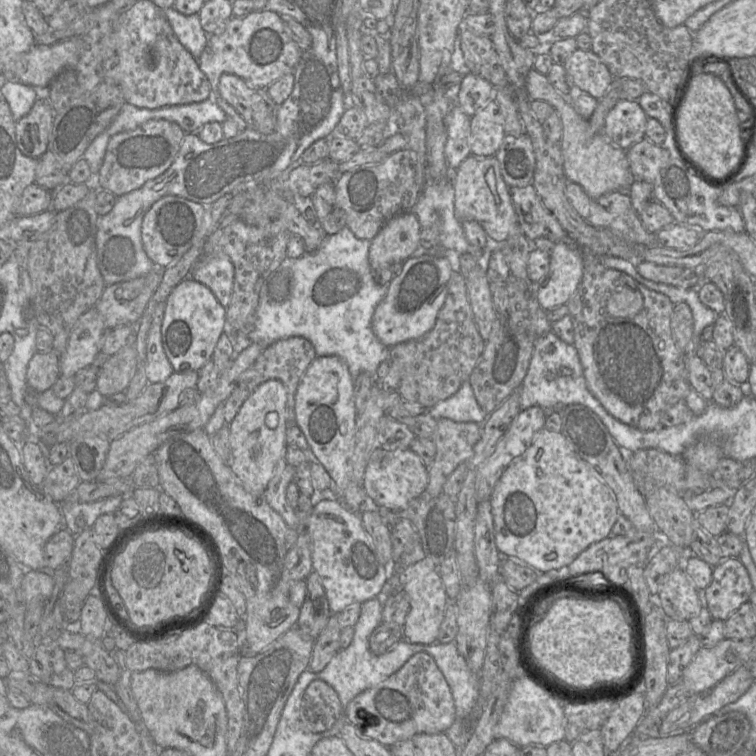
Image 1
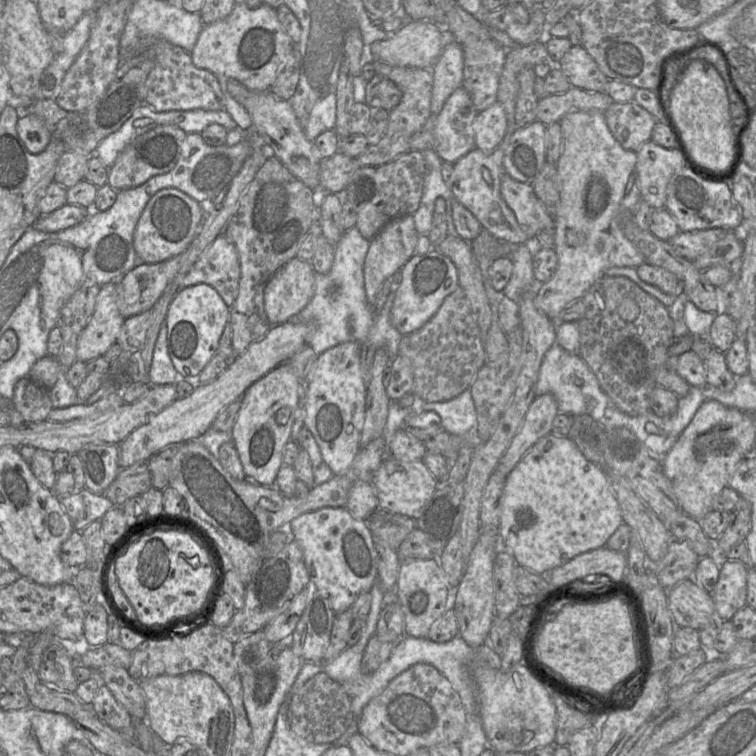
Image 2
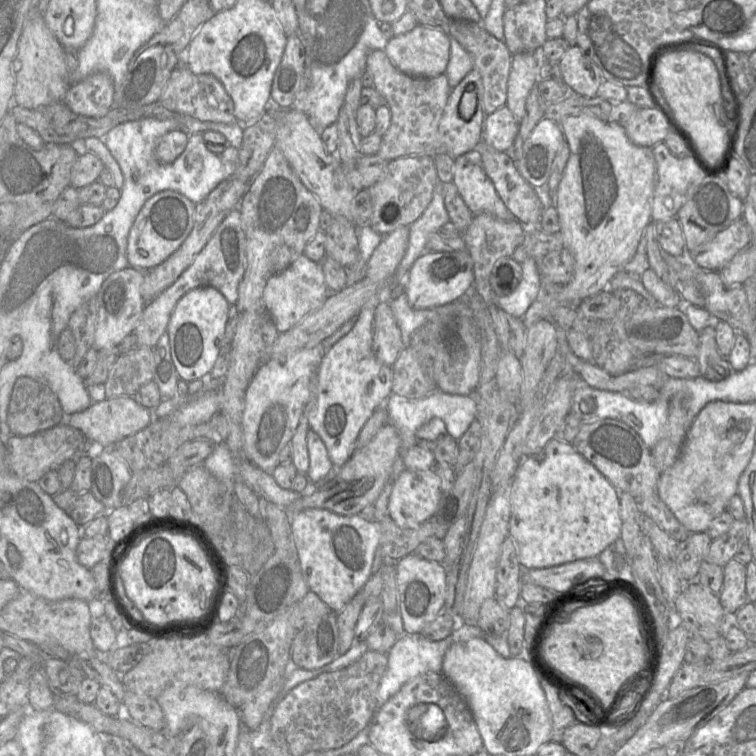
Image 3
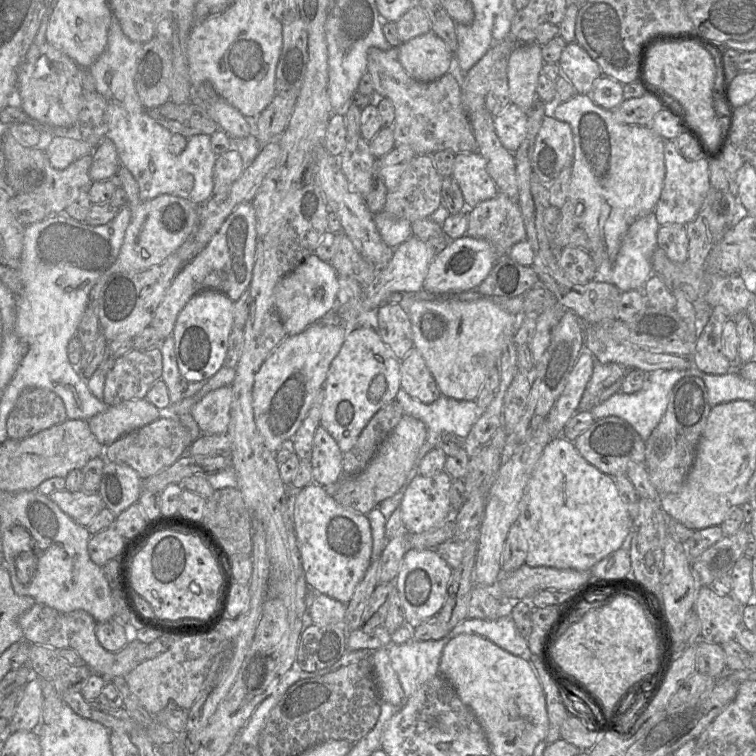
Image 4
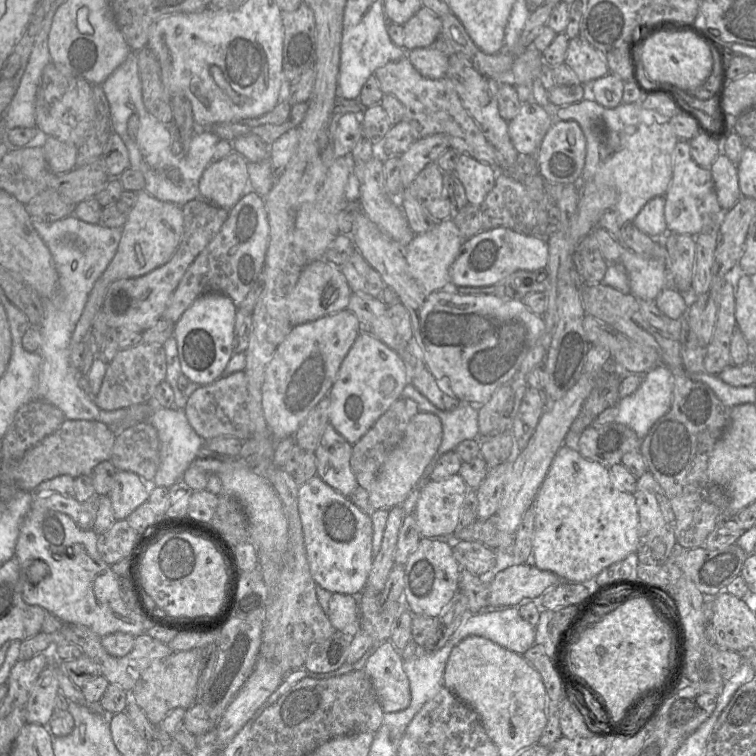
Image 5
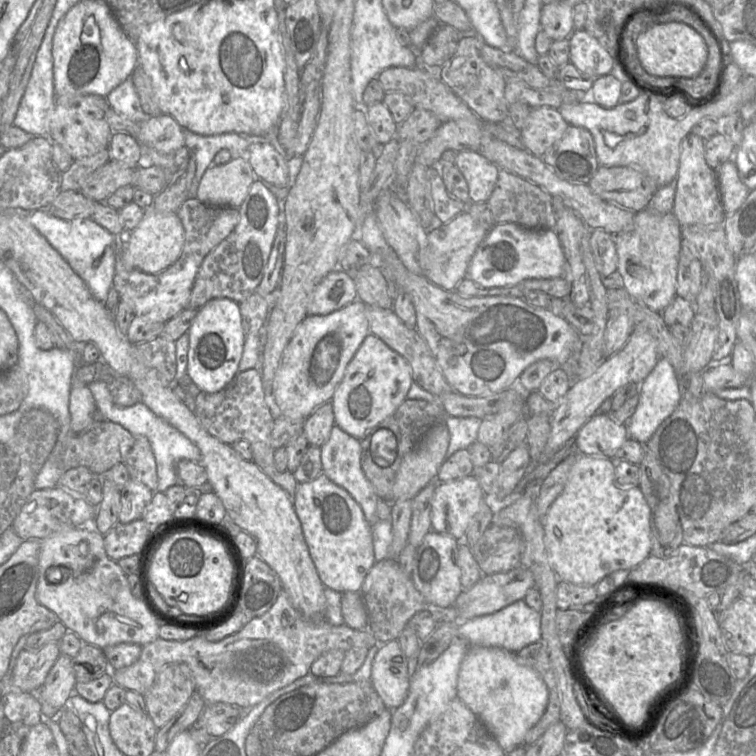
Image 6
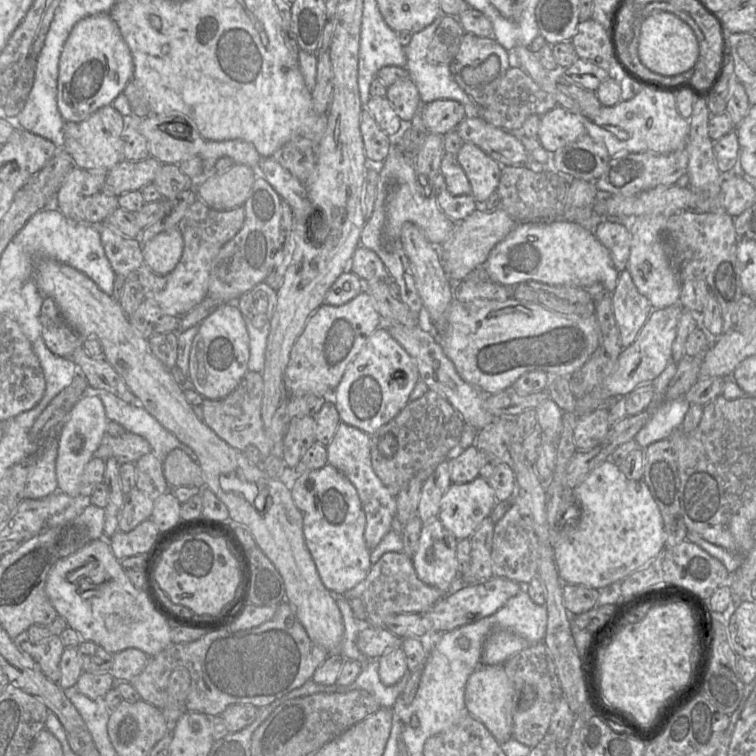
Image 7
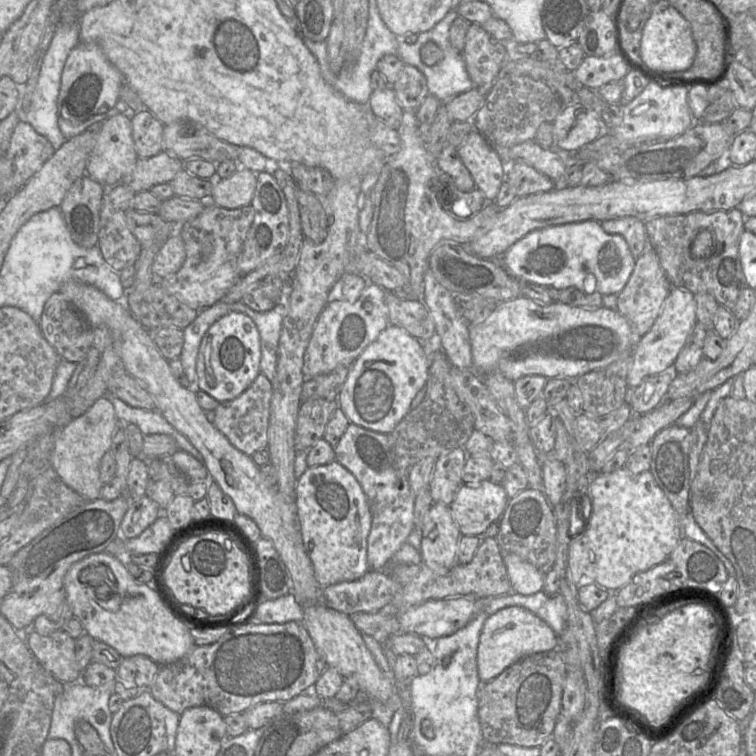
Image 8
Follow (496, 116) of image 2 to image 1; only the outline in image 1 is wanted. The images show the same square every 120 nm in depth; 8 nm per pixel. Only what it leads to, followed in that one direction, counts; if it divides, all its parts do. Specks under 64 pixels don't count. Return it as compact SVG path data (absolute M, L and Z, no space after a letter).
M492 99L471 117L471 154L478 158L493 157L505 136L504 117L498 103Z

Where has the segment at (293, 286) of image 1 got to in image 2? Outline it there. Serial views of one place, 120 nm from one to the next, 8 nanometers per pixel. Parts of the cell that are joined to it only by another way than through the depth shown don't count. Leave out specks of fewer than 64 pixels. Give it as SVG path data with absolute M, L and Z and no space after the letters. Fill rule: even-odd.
M357 227L346 230L335 244L334 262L331 270L327 274L315 274L315 292L312 299L302 311L288 321L314 324L314 331L308 337L307 344L313 348L317 355L349 341L356 341L361 346L375 346L376 350L384 348L391 359L399 354L399 343L403 335L391 324L391 310L396 292L390 291L380 313L373 312L373 308L366 298L364 263L370 243L371 240L364 238ZM350 316L354 317L352 329L348 325Z

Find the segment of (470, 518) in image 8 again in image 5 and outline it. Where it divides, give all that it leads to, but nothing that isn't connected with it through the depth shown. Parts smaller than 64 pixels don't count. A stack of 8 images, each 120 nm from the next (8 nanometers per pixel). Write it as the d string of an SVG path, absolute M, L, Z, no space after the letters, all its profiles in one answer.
M459 474L441 480L430 480L421 490L414 515L422 537L451 538L460 527L461 507L468 486Z

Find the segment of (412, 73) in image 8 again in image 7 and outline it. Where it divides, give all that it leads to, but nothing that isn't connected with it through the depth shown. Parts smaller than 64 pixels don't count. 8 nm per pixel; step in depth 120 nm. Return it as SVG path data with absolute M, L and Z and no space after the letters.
M410 77L402 78L388 87L386 98L405 125L411 122L422 105L418 89Z

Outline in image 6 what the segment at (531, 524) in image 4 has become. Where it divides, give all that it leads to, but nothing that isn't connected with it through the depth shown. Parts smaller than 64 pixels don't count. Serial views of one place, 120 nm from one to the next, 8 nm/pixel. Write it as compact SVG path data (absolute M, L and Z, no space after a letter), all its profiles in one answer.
M574 453L564 490L542 518L550 566L559 581L578 586L595 586L612 572L631 570L651 553L650 519L651 509L639 486L622 487L616 482L612 459Z

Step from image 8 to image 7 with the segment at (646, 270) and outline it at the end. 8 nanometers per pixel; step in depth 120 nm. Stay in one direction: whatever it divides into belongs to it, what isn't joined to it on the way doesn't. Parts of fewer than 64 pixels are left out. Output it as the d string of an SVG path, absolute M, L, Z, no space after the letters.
M627 269L620 273L611 297L620 342L624 349L634 342L653 308L648 299L637 290Z

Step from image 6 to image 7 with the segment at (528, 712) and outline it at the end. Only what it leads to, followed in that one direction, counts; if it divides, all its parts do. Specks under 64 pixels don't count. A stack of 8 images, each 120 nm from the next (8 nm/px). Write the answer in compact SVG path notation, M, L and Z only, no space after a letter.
M480 666L468 678L465 705L469 714L482 722L494 738L503 744L512 738L515 690L504 666Z

